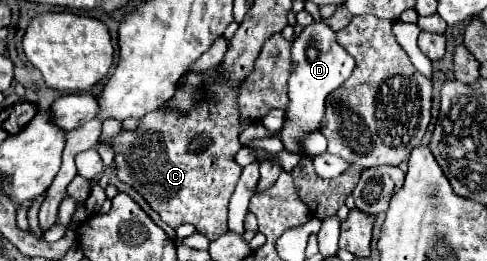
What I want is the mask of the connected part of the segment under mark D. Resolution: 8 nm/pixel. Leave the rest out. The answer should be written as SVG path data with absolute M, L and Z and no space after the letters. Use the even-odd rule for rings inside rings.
M326 21L312 23L304 27L298 39L292 43L292 77L288 79L288 105L284 109L284 125L280 129L280 141L286 151L298 153L300 157L306 155L304 151L304 137L312 131L318 131L324 117L324 101L326 97L338 89L352 73L354 61L352 57L334 41L336 31L332 31Z

